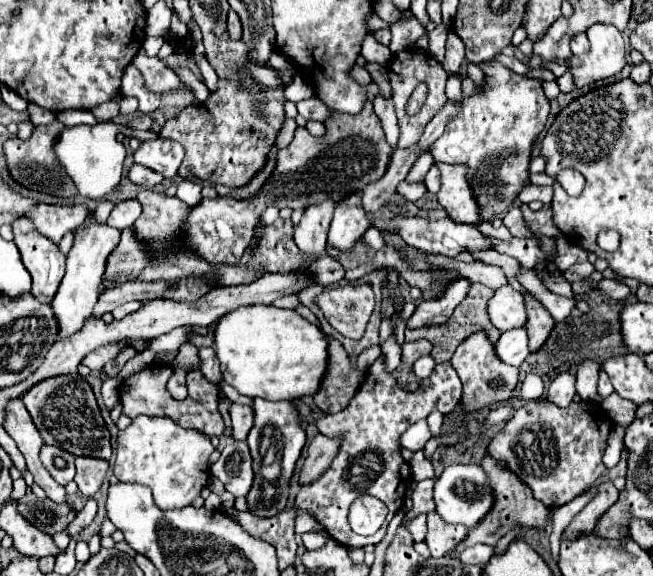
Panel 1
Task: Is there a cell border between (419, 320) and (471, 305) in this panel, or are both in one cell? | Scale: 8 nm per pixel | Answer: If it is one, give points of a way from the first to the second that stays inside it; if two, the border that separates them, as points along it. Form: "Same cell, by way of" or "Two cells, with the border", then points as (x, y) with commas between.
Two cells, with the border (424, 330), (430, 326), (445, 324), (454, 313), (456, 306), (464, 300), (471, 286)

